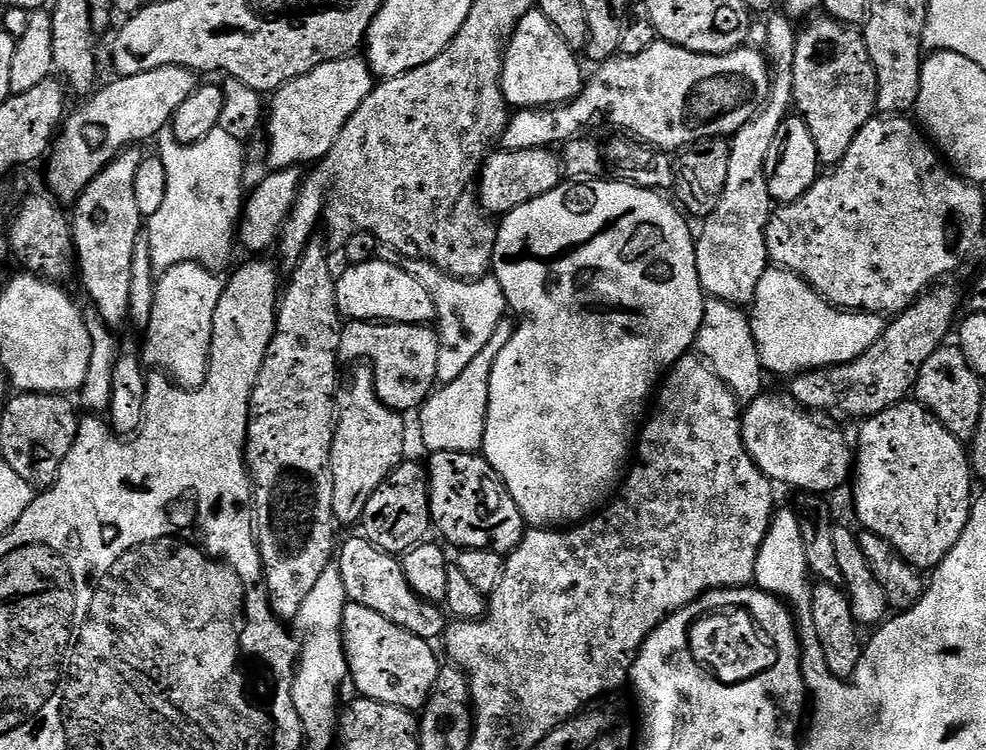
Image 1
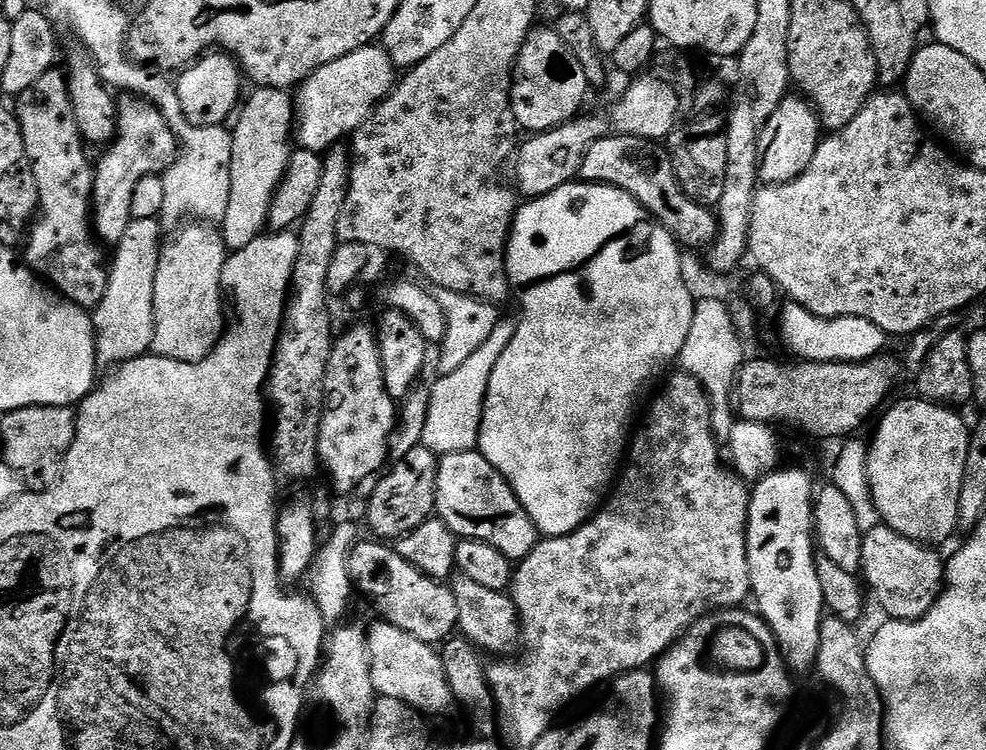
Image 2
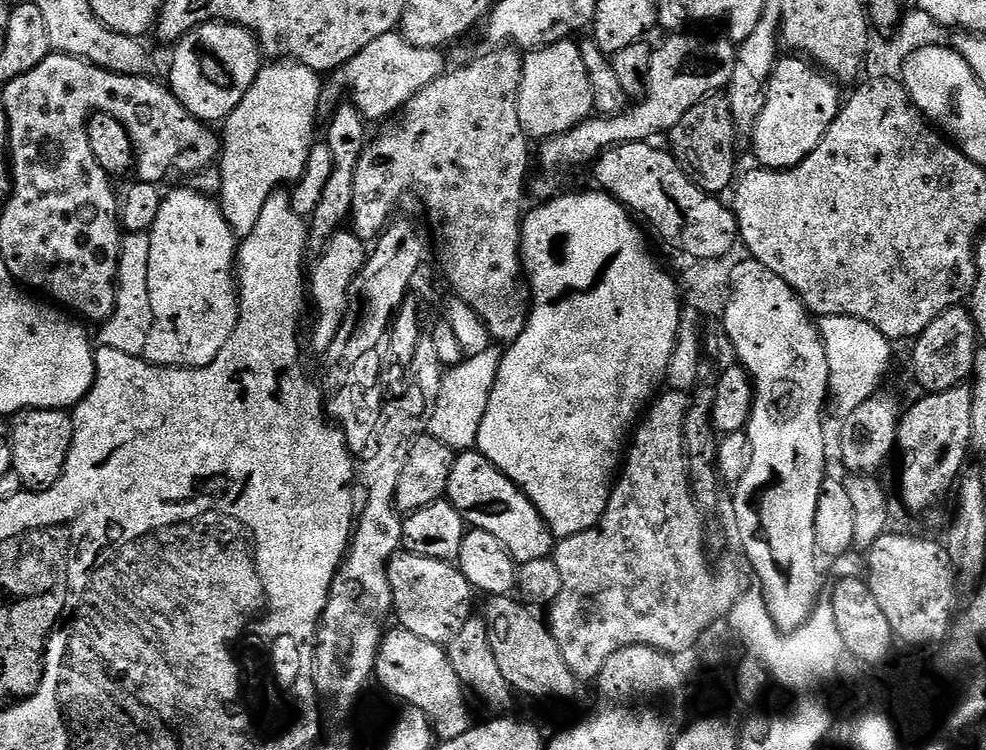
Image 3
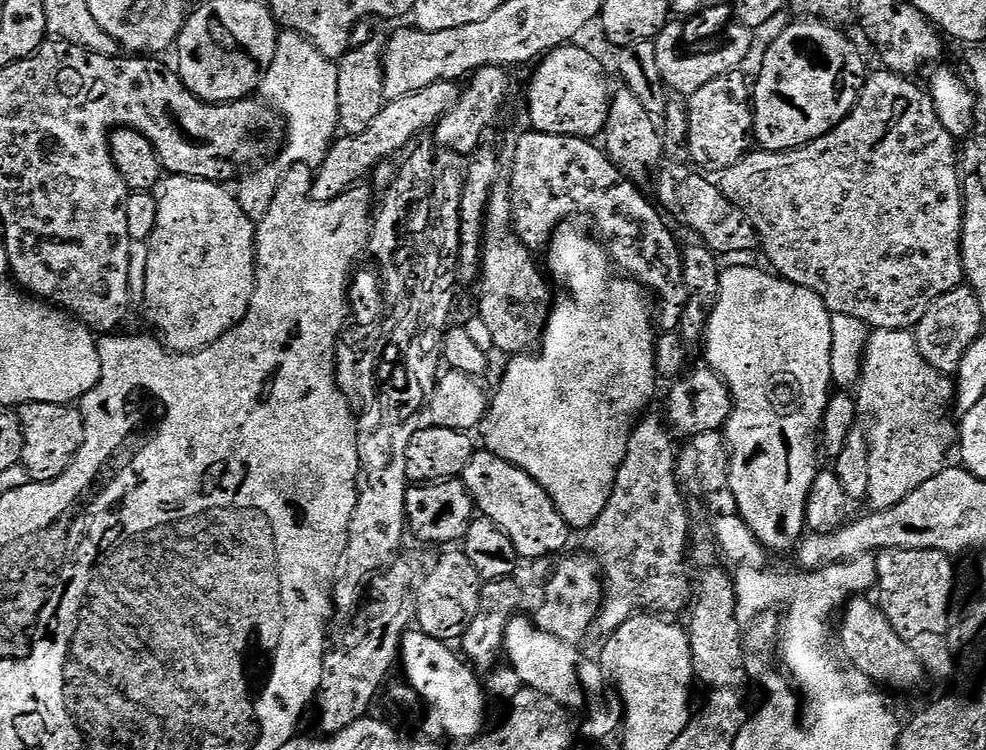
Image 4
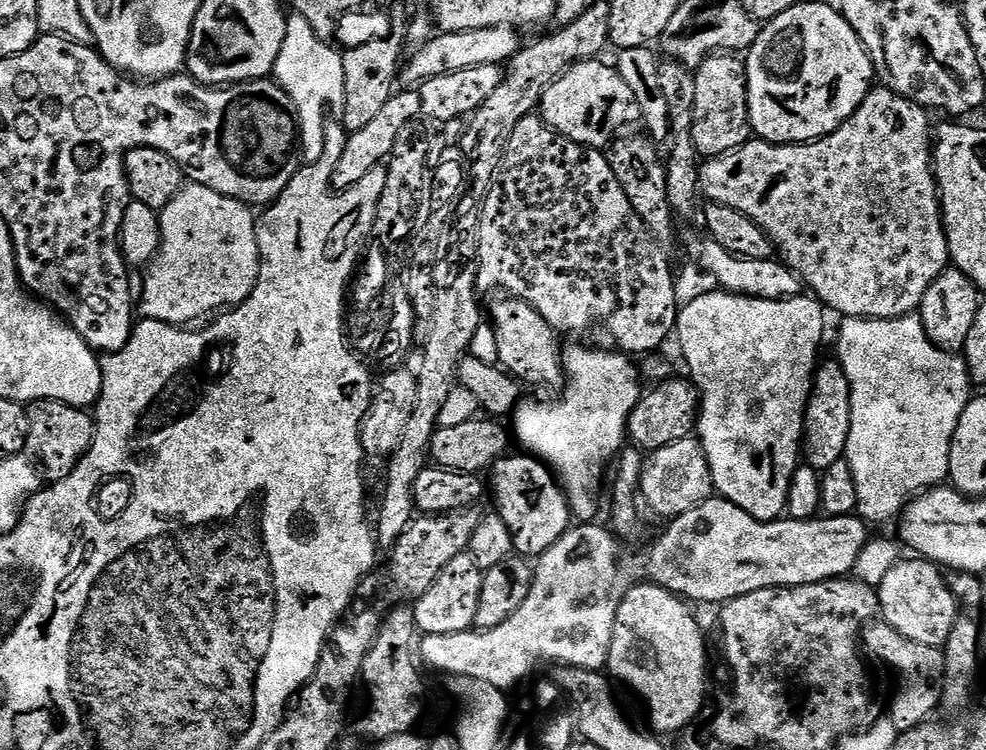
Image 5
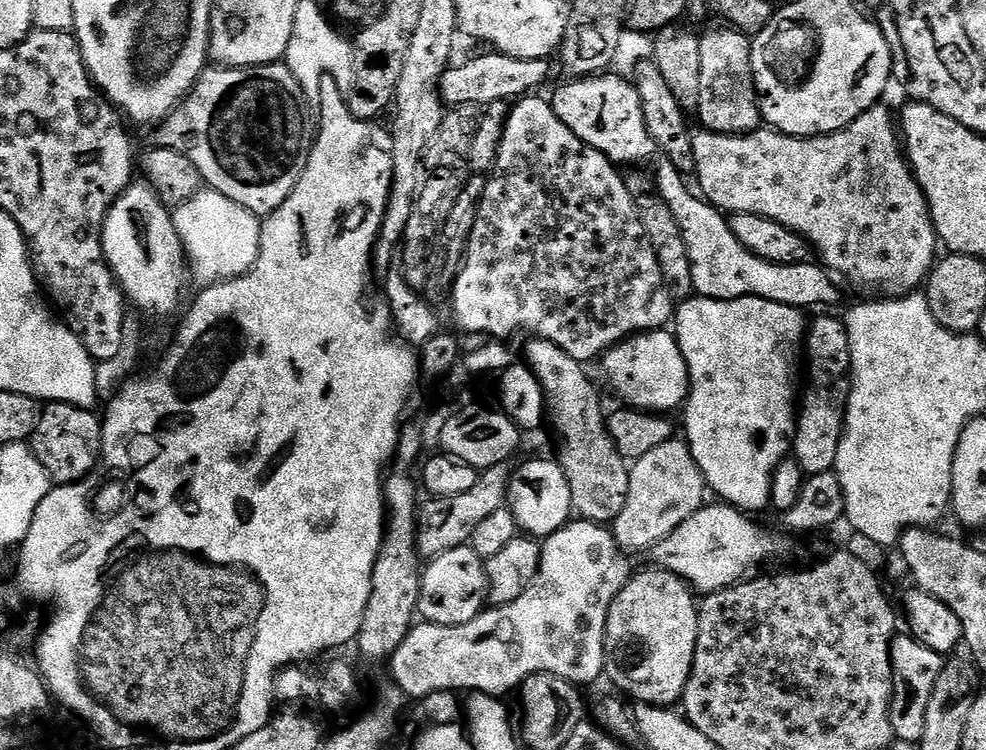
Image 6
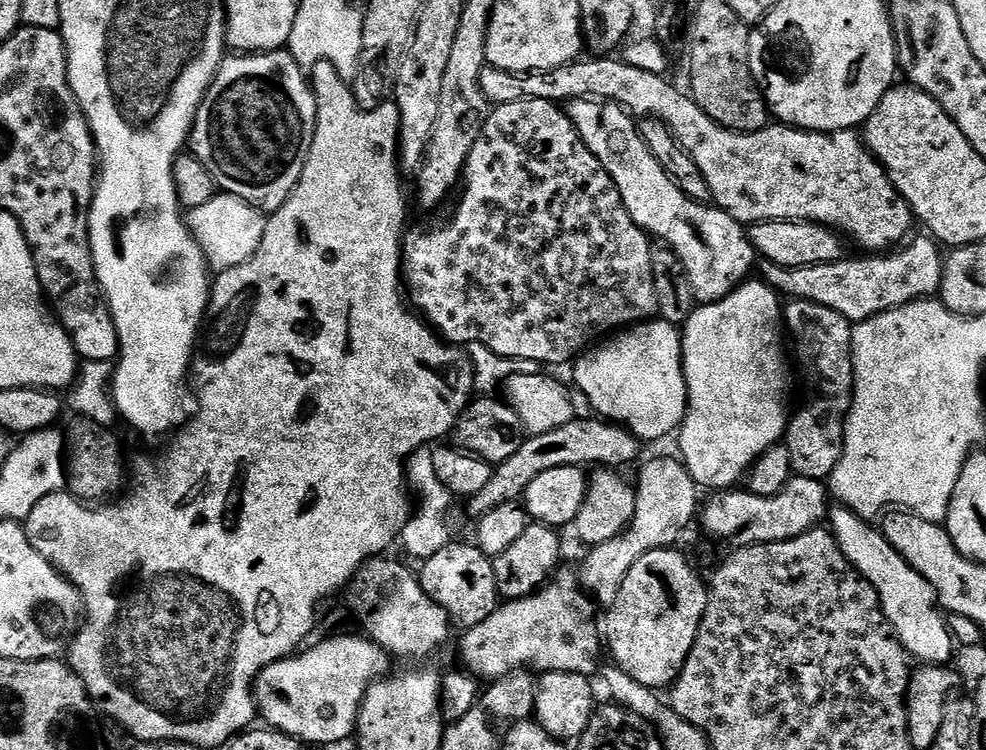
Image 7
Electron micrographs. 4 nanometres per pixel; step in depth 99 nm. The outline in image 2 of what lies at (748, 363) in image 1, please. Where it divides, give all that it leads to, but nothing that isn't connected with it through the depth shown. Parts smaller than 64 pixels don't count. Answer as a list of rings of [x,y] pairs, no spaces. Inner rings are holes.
[[[718,299],[697,301],[694,322],[691,323],[690,334],[680,351],[678,361],[681,371],[698,378],[706,389],[712,408],[713,432],[718,440],[726,440],[733,434],[736,421],[734,393],[736,380],[741,366],[748,358],[746,344],[739,336],[731,318],[729,305]]]

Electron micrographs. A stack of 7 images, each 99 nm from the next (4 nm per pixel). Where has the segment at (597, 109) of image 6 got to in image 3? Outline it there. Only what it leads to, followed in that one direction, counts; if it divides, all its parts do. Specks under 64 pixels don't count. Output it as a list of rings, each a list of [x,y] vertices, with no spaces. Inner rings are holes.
[[[569,38],[559,40],[545,48],[533,48],[523,57],[522,82],[518,90],[518,122],[522,122],[522,130],[537,141],[543,142],[550,136],[557,136],[593,115],[592,95],[590,94],[590,78],[586,78],[586,66],[582,62],[579,43]]]

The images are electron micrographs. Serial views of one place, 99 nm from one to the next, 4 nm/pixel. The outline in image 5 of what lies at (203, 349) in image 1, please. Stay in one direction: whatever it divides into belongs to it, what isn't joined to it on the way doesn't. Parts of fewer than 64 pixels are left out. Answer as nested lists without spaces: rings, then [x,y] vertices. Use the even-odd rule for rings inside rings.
[[[185,183],[180,193],[158,213],[160,249],[143,273],[144,289],[138,297],[139,315],[146,320],[188,326],[193,323],[191,320],[203,321],[221,310],[235,308],[246,302],[260,277],[260,251],[256,241],[257,217],[254,212],[252,216],[251,211],[253,209],[243,199],[223,196],[201,184]]]

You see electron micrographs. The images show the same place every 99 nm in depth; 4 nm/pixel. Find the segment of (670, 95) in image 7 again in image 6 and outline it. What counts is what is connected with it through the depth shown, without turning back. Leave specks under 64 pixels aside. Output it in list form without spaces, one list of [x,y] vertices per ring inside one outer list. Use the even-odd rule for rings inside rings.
[[[484,50],[481,56],[468,60],[465,64],[449,66],[438,83],[440,99],[449,109],[461,108],[467,104],[487,106],[494,102],[515,102],[529,94],[544,80],[549,65],[543,60],[510,58],[495,50]],[[883,103],[874,105],[870,110],[862,113],[857,120],[850,122],[842,130],[831,132],[829,136],[801,138],[798,136],[784,136],[775,130],[752,132],[749,136],[722,136],[717,132],[707,130],[693,131],[691,133],[692,149],[694,150],[694,162],[696,163],[694,176],[695,179],[700,179],[701,189],[699,188],[699,191],[702,193],[703,199],[725,214],[745,212],[746,214],[762,216],[765,220],[773,220],[782,226],[786,226],[790,231],[796,232],[803,240],[808,241],[811,251],[815,255],[817,252],[821,256],[819,259],[822,261],[823,267],[837,277],[843,278],[845,276],[856,288],[865,288],[868,292],[877,292],[877,297],[880,298],[911,296],[919,289],[916,287],[919,284],[921,287],[927,281],[928,275],[932,273],[938,259],[938,253],[936,253],[938,237],[924,192],[918,186],[916,176],[908,165],[908,157],[904,155],[897,117],[894,112],[884,107]]]

